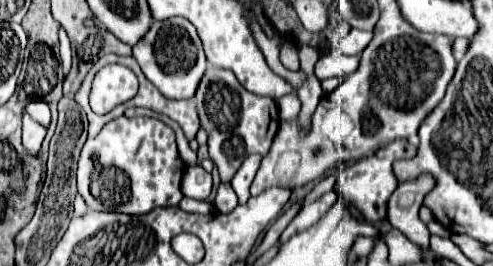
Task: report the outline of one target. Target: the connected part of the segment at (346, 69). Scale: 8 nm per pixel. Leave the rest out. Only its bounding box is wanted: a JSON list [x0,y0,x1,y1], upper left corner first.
[315,50,359,80]

